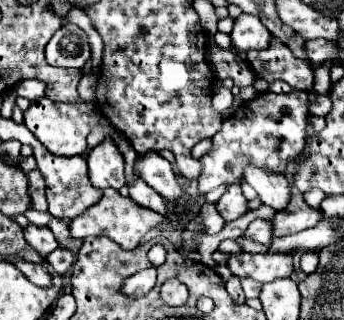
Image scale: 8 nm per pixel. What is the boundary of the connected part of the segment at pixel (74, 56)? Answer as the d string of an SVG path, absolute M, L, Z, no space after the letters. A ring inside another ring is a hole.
M63 25L45 47L47 63L53 67L81 69L89 61L87 33L77 25Z

